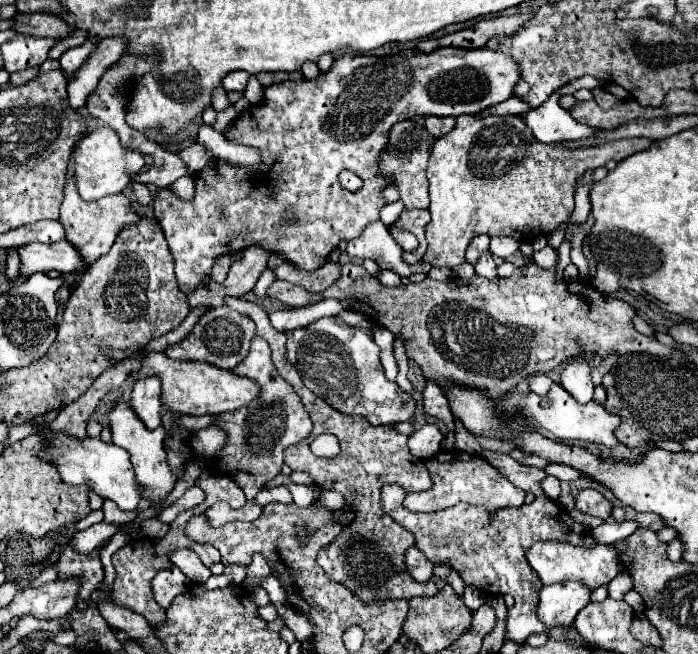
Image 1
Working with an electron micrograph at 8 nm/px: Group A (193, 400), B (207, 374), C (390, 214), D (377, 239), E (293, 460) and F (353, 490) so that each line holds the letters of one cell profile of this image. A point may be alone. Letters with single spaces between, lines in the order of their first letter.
A B
C
D
E F

